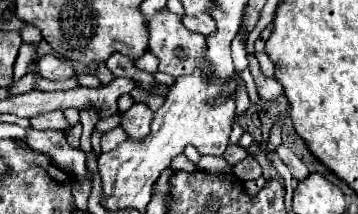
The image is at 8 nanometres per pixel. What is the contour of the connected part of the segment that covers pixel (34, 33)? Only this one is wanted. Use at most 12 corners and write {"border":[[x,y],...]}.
{"border":[[26,23],[20,31],[28,43],[38,43],[42,39],[40,29]]}

